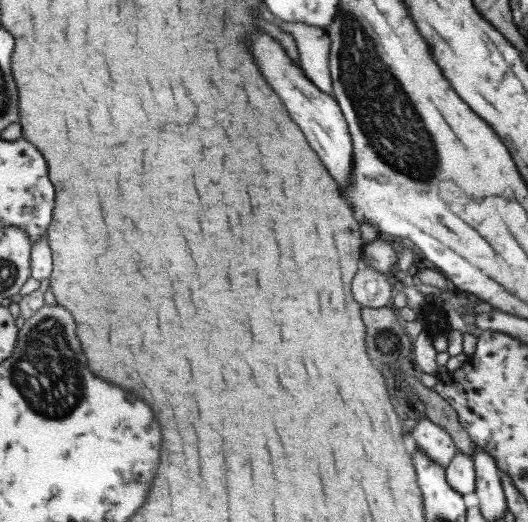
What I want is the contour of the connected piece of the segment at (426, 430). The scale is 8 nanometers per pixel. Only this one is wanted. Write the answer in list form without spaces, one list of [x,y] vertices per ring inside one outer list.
[[[429,417],[419,423],[410,439],[414,446],[421,447],[420,451],[426,452],[431,460],[445,469],[454,463],[459,454],[457,441],[447,427]]]

